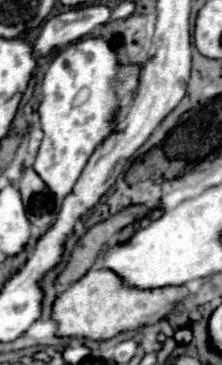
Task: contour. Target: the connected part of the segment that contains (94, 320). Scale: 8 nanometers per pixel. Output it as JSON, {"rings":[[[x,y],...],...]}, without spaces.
{"rings":[[[90,268],[78,282],[70,284],[70,288],[66,288],[56,296],[52,306],[52,320],[58,326],[56,336],[110,340],[120,332],[134,330],[144,324],[156,324],[184,296],[186,290],[174,286],[158,288],[158,290],[128,288],[112,270]]]}

